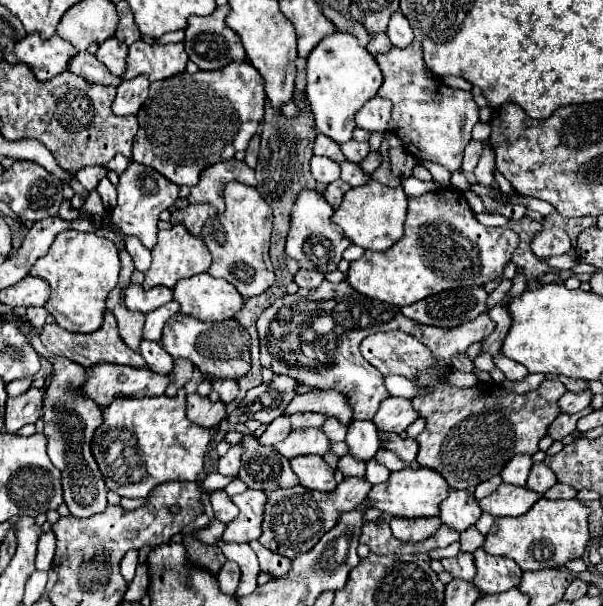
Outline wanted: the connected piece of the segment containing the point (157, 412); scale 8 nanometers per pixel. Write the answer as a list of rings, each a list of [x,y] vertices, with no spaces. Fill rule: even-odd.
[[[185,389],[175,397],[119,397],[103,409],[105,425],[93,437],[93,455],[105,483],[121,497],[147,497],[153,487],[165,481],[197,481],[205,469],[209,431],[191,423],[185,415]],[[129,431],[133,435],[113,435]]]

